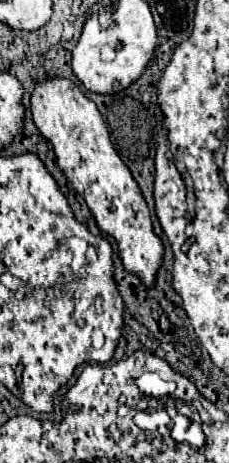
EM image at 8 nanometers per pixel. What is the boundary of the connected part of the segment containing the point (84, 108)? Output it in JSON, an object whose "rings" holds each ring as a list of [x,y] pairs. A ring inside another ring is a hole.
{"rings":[[[47,77],[45,81],[39,81],[29,103],[35,127],[55,149],[59,169],[65,173],[73,189],[87,201],[99,229],[115,237],[125,269],[141,277],[145,287],[151,287],[155,283],[157,269],[161,267],[163,243],[153,233],[145,199],[131,171],[117,155],[97,105],[87,99],[73,81],[61,77]]]}

